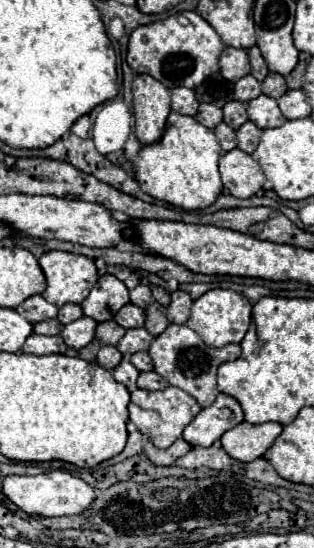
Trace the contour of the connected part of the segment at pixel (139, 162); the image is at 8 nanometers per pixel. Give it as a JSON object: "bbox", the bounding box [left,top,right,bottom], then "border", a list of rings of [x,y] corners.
{"bbox":[134,111,222,211],"border":[[[172,111],[160,141],[142,147],[134,159],[136,181],[140,183],[142,191],[154,199],[182,207],[186,211],[206,209],[222,193],[222,181],[218,173],[220,157],[222,147],[212,129],[204,127],[194,117]]]}

